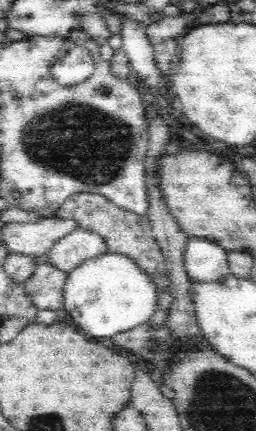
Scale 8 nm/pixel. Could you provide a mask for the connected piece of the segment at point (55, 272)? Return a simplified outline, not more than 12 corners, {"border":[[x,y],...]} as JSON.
{"border":[[37,266],[24,282],[38,310],[63,308],[67,273]]}

